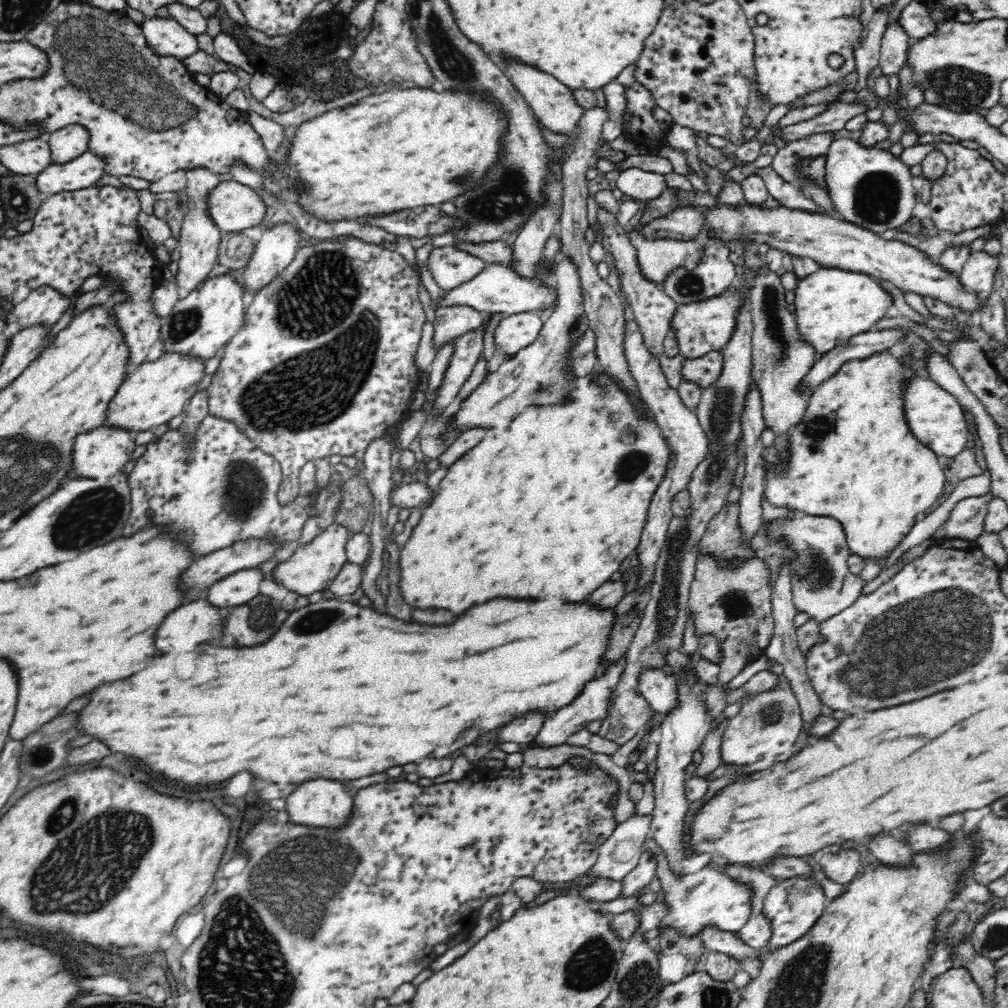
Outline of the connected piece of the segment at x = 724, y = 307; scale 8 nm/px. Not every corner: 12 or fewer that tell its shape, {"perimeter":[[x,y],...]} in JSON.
{"perimeter":[[747,294],[678,305],[670,331],[684,357],[723,349]]}

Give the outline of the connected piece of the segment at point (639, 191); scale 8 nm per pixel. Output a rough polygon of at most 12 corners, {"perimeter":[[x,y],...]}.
{"perimeter":[[628,168],[615,179],[631,199],[657,197],[662,174]]}

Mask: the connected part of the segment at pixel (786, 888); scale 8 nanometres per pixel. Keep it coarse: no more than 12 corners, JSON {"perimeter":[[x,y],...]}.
{"perimeter":[[813,876],[779,880],[765,896],[765,953],[806,936],[827,901]]}

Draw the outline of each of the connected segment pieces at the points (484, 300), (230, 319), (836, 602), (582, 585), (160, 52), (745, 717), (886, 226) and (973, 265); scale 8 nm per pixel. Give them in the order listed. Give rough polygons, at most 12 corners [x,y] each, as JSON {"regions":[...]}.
{"regions":[[[489,263],[439,306],[505,316],[554,310],[555,290]],[[208,279],[161,317],[162,354],[204,363],[242,328],[244,290]],[[774,517],[796,612],[816,624],[859,597],[839,522]],[[613,378],[451,464],[399,550],[416,610],[584,604],[666,443]],[[173,18],[140,25],[158,56],[184,60],[199,50],[195,35]],[[785,676],[728,719],[721,764],[790,757],[803,719]],[[836,139],[823,188],[841,220],[900,227],[918,201],[910,166]],[[982,251],[966,259],[957,279],[986,299],[998,256]]]}

